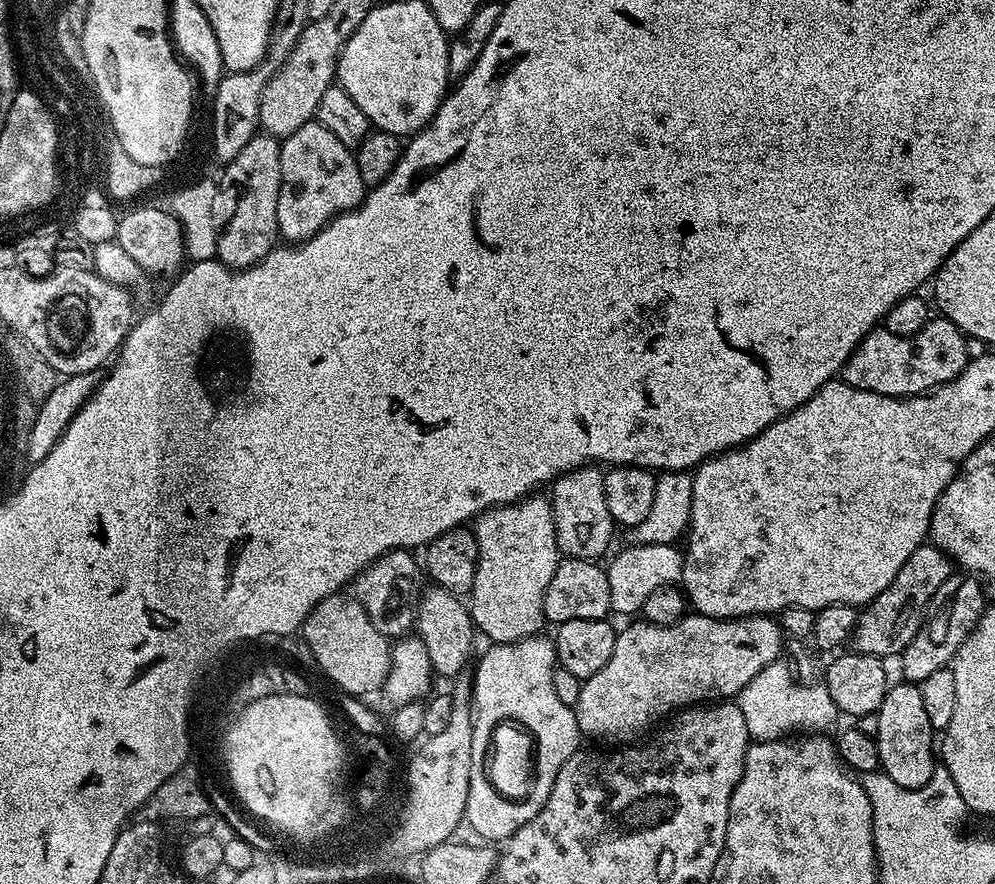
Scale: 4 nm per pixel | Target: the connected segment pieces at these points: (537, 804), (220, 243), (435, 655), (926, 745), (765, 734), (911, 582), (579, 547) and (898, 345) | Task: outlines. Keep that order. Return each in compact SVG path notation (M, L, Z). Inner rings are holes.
M540 634L535 643L526 639L519 640L517 644L497 644L489 649L481 658L480 665L476 668L476 676L474 675L472 700L480 700L480 704L472 704L473 712L484 716L484 720L492 716L494 723L500 722L502 718L513 717L529 721L540 743L539 787L527 803L504 803L485 783L484 772L481 771L480 758L484 756L488 736L480 736L480 732L474 732L470 794L466 798L464 818L467 827L472 827L481 836L481 841L506 842L518 830L522 830L526 822L533 820L542 810L542 806L546 806L546 798L550 798L550 790L558 778L558 770L562 770L564 763L581 747L582 733L574 709L559 700L558 690L554 690L552 675L557 670L558 661L556 645L549 637L547 640L546 635Z
M257 134L246 142L246 146L242 146L242 150L238 150L233 160L223 165L224 176L229 180L227 183L240 187L233 217L221 229L216 244L215 259L227 268L239 270L254 266L266 258L281 239L278 230L278 190L282 186L280 146L281 141L277 137Z
M428 586L425 592L423 589L419 593L414 628L430 654L433 673L437 677L459 677L464 663L472 656L472 643L478 640L478 629L472 623L469 605L461 597L450 594L450 590Z
M912 682L893 683L882 698L878 712L878 734L875 742L880 755L882 771L898 786L903 788L921 788L930 782L932 771L938 766L938 756L932 753L932 736L930 718L926 718L926 706L922 702L919 687Z
M784 662L766 666L735 697L734 702L746 718L748 735L753 741L782 740L793 734L820 734L838 719L834 698L823 682L801 682Z
M931 542L921 544L914 554L910 554L910 558L906 558L906 562L902 562L902 570L894 574L894 582L890 582L882 594L863 605L856 617L851 647L867 656L899 657L924 624L934 594L938 594L938 586L942 586L942 582L946 582L953 572L954 565L941 548Z
M585 466L557 476L550 485L550 499L556 545L560 548L561 557L569 560L599 561L600 556L609 555L608 547L612 544L614 521L606 506L604 472L599 467Z
M943 314L936 315L929 318L926 326L913 336L890 334L890 330L883 326L873 328L852 351L838 373L839 379L858 390L903 398L922 396L940 384L958 378L970 359L968 340L959 324Z

